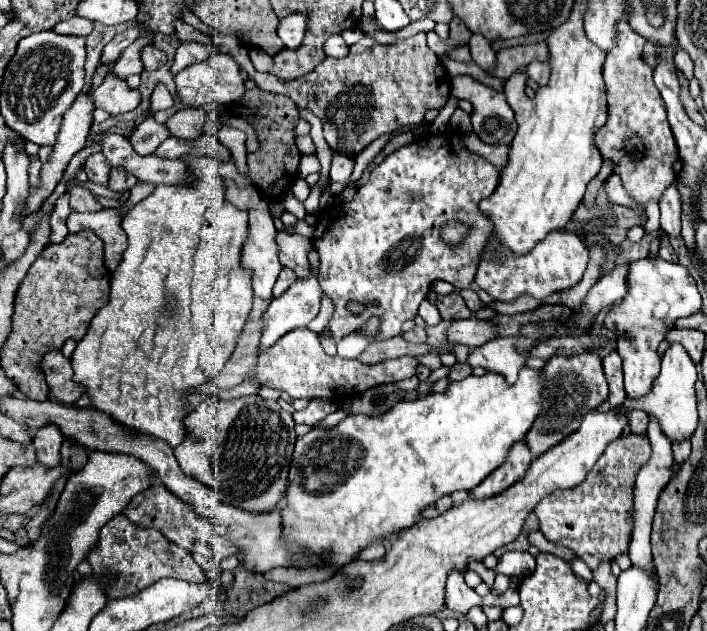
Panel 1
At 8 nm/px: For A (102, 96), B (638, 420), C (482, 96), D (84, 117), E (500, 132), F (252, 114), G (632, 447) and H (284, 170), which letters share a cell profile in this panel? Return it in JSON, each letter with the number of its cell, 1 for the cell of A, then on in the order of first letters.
{"A":1,"B":2,"C":3,"D":4,"E":3,"F":5,"G":6,"H":5}

